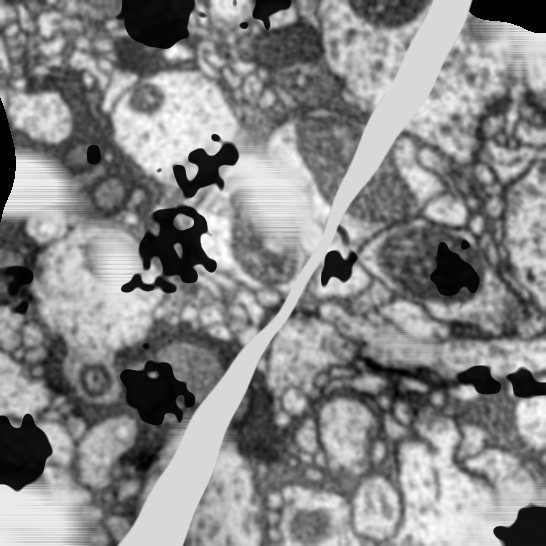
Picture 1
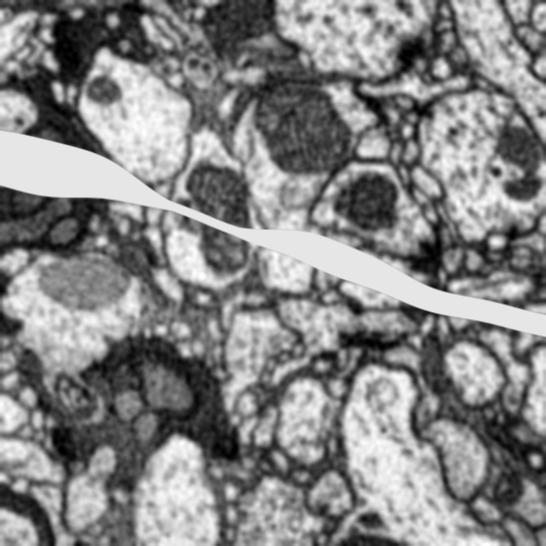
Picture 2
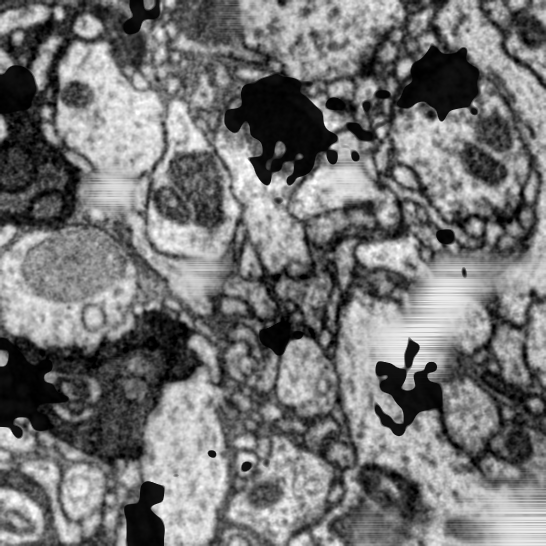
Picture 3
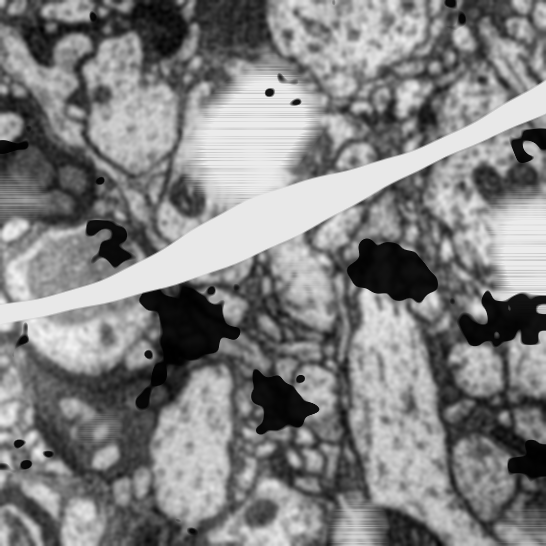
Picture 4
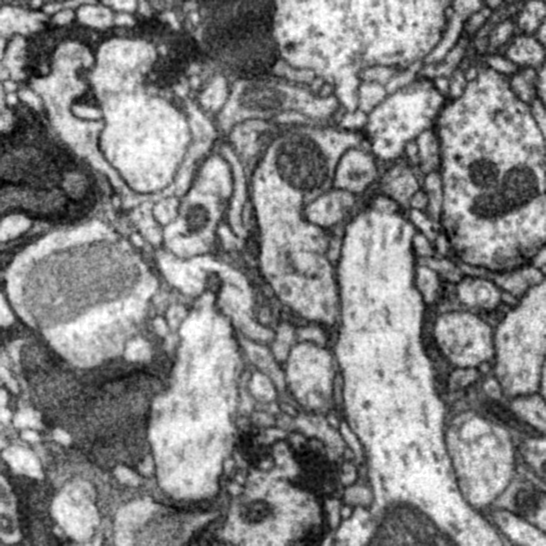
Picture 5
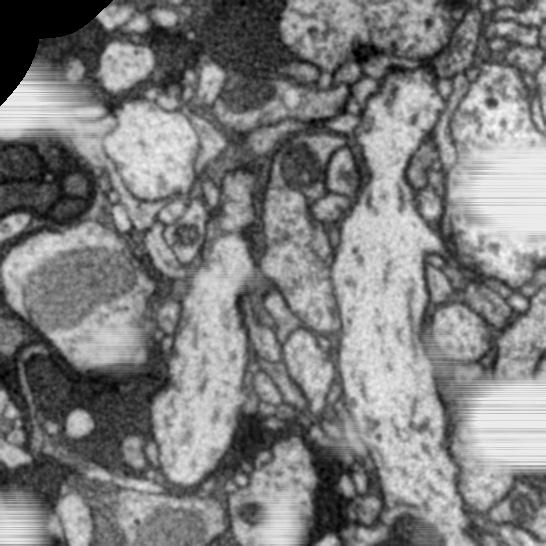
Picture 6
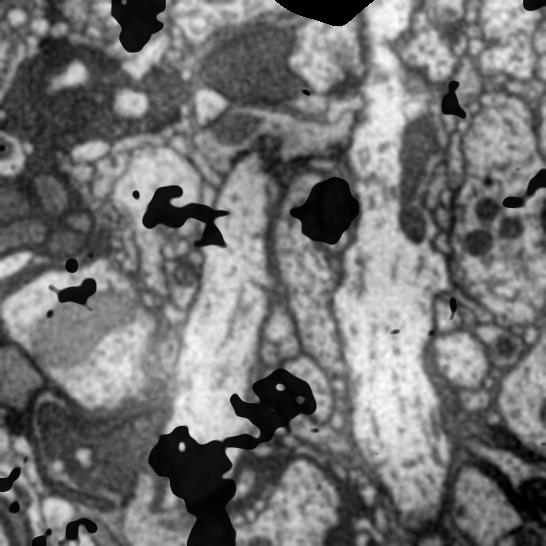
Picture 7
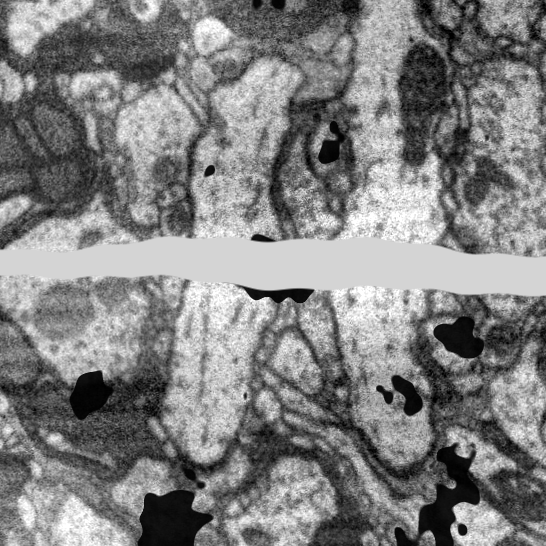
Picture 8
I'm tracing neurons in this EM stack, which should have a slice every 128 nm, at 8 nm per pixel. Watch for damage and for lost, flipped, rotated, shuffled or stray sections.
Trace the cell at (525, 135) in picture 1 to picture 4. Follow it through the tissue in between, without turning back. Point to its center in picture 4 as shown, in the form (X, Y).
(411, 95)

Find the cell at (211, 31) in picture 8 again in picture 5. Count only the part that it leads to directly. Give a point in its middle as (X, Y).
(215, 93)

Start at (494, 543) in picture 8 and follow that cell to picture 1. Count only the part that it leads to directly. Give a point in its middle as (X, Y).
(516, 491)

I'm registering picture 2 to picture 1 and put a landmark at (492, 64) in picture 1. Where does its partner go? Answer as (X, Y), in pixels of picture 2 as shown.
(411, 0)

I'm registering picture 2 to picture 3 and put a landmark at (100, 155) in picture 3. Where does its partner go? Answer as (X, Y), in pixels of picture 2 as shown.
(125, 150)

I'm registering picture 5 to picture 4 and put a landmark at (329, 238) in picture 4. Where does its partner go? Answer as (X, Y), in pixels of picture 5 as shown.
(322, 218)

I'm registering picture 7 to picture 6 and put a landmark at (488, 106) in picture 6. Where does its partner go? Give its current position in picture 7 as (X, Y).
(488, 136)

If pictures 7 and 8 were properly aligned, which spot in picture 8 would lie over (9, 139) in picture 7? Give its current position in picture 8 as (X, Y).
(11, 64)

